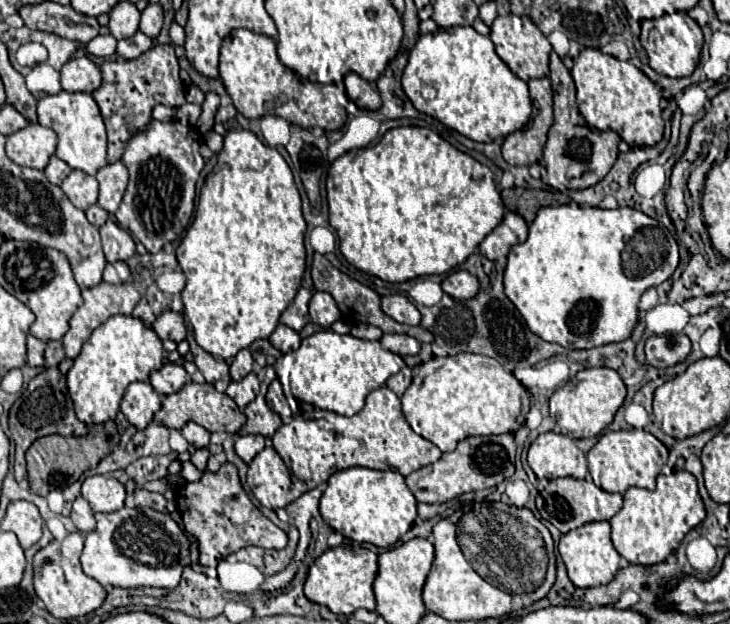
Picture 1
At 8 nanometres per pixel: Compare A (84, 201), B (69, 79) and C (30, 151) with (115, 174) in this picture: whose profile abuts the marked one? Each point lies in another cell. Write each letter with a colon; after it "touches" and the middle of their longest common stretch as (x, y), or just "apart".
A: touches (99, 187)
B: apart
C: apart

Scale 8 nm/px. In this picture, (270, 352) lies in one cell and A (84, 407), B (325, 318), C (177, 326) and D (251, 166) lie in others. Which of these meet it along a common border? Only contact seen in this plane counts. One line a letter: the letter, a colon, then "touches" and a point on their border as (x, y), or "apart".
A: apart
B: apart
C: apart
D: touches (257, 339)

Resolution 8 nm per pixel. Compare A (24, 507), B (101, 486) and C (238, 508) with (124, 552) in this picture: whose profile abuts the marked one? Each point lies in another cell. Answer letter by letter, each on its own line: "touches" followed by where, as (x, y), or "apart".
A: apart
B: touches (109, 511)
C: touches (184, 530)

